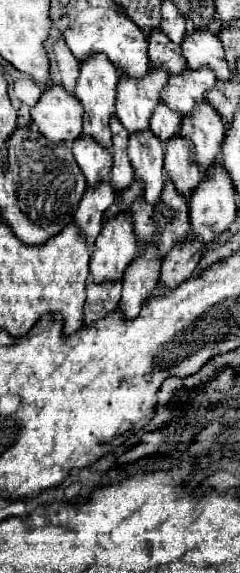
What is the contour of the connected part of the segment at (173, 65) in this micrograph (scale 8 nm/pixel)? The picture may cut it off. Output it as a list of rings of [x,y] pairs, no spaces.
[[[154,29],[150,33],[148,55],[150,55],[150,61],[154,65],[160,65],[162,63],[170,75],[178,75],[178,73],[182,73],[188,67],[186,65],[186,59],[182,57],[180,45],[178,43],[172,43],[168,39],[168,35],[164,35],[160,29]]]

